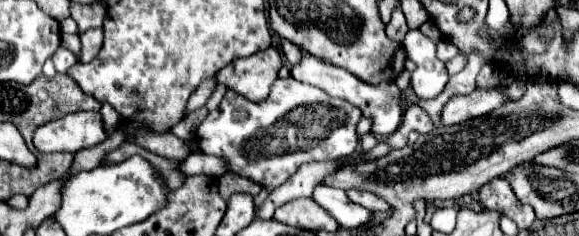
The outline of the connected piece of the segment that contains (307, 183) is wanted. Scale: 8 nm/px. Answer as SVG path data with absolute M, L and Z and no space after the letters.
M325 160L325 162L303 164L283 186L279 186L277 190L271 192L271 196L267 196L267 200L263 202L263 206L259 210L259 216L263 220L269 220L269 218L273 218L275 208L279 208L279 206L283 206L295 198L311 196L313 188L327 176L327 172L331 174L337 164L341 164L341 162Z

